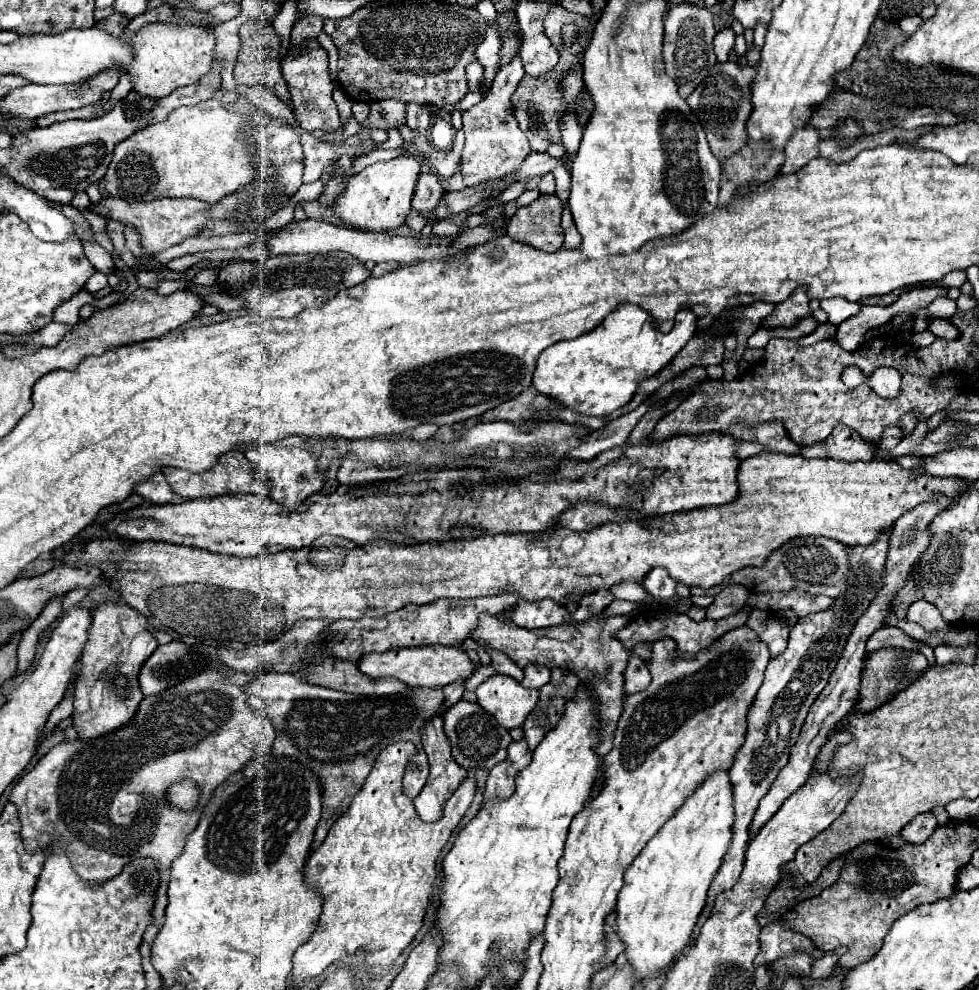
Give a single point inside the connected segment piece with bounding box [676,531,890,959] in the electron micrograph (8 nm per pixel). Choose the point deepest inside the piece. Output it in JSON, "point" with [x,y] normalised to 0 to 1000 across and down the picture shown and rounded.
{"point":[809,688]}

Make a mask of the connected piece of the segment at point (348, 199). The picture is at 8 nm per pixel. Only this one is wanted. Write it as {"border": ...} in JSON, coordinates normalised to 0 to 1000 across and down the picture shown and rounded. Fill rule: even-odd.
{"border":[[[411,157],[394,165],[376,167],[370,175],[358,179],[353,191],[343,199],[341,215],[349,227],[366,233],[400,233],[413,227],[415,217],[419,215],[419,203],[429,177],[427,157]]]}

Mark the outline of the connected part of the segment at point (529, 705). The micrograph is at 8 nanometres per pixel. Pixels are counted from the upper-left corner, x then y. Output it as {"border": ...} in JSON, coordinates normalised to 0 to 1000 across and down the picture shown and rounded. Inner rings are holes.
{"border":[[[503,682],[486,696],[488,712],[496,716],[513,734],[533,734],[539,720],[550,710],[550,696],[535,696],[521,682]]]}

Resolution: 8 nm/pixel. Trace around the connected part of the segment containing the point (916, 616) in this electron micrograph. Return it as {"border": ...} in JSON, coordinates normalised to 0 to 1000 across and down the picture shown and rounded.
{"border":[[[934,607],[934,609],[927,613],[925,625],[942,631],[946,637],[970,635],[970,631],[962,625],[960,617],[958,617],[952,609],[948,609],[948,607]]]}

